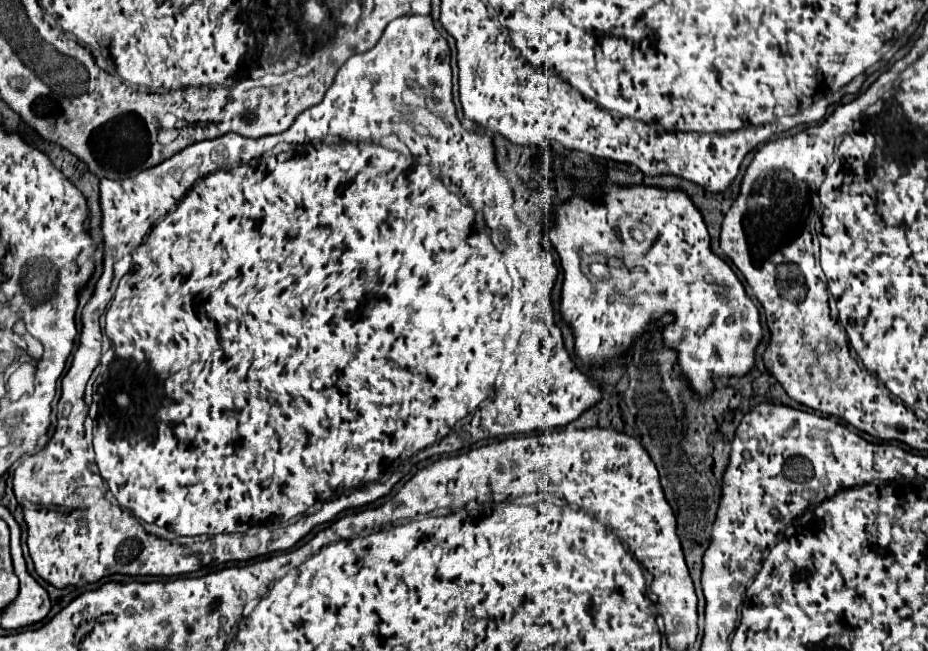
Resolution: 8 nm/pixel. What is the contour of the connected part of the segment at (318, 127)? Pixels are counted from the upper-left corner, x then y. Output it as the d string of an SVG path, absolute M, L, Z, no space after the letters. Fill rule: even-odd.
M401 16L401 18L397 18L397 20L393 20L393 22L391 22L391 24L389 24L389 26L387 26L387 28L385 28L385 32L383 32L383 36L381 36L381 40L379 40L379 42L377 42L377 46L375 46L375 48L371 48L371 50L369 50L369 52L365 52L365 54L355 54L355 56L351 56L351 58L349 58L349 60L347 60L347 62L345 62L345 66L341 66L341 70L339 70L339 72L337 72L337 78L335 78L335 82L333 82L333 86L331 86L331 88L329 88L329 90L327 90L327 94L325 94L325 98L323 98L323 100L321 100L321 102L319 102L319 104L317 104L317 106L313 106L313 108L307 108L307 110L305 110L305 112L303 112L303 114L301 114L301 116L299 116L299 118L295 118L295 122L293 122L293 124L291 124L291 128L289 128L289 130L285 130L285 132L281 132L281 134L277 134L277 136L263 136L263 138L257 138L257 140L249 140L249 138L243 138L243 136L239 136L239 134L235 134L235 132L227 132L227 134L223 134L223 136L219 136L219 138L215 138L215 140L203 140L203 142L197 142L197 144L191 144L191 146L187 146L187 148L185 148L185 150L181 150L181 152L179 152L179 154L173 154L173 156L171 156L171 158L167 158L167 160L163 160L163 162L161 162L161 166L153 166L153 168L149 168L149 170L143 170L143 172L139 172L139 174L137 174L137 176L135 176L135 178L125 178L125 180L111 180L111 178L103 178L103 180L101 180L101 210L103 210L103 222L101 222L101 230L103 230L103 238L105 238L105 274L103 274L103 276L101 276L101 280L99 280L99 282L97 282L97 288L95 288L95 294L93 294L93 298L91 298L91 300L89 300L89 302L87 302L87 306L85 306L85 308L83 308L83 332L81 332L81 340L79 340L79 348L77 348L77 352L75 352L75 356L73 356L73 364L71 364L71 368L69 368L69 372L67 372L67 374L65 374L65 378L63 378L63 382L61 382L61 398L59 398L59 404L57 404L57 430L55 430L55 434L53 434L53 438L51 438L51 442L49 442L49 444L47 444L47 446L45 446L45 448L41 448L41 450L39 450L39 452L35 452L35 454L33 454L33 456L31 456L31 458L27 458L27 460L25 460L25 462L23 462L23 464L21 464L21 466L19 466L19 468L17 468L17 470L15 470L15 476L13 476L13 492L15 492L15 498L17 498L17 502L19 502L19 506L21 506L21 508L23 508L23 514L25 514L25 522L27 522L27 546L29 546L29 554L31 554L31 558L33 558L33 564L35 564L35 570L37 570L37 574L39 574L39 576L41 576L41 578L43 578L43 580L45 580L45 582L49 582L49 584L51 584L51 586L55 586L55 588L67 588L67 586L83 586L83 584L95 584L95 582L97 582L97 580L101 580L101 578L105 578L105 576L113 576L113 574L123 574L123 576L147 576L147 574L149 574L149 576L179 576L179 574L191 574L191 572L195 572L195 570L199 570L199 568L203 568L203 566L209 566L209 564L213 564L213 562L221 562L221 564L223 564L223 562L229 562L229 560L239 560L239 562L243 562L243 560L251 560L251 558L257 558L257 556L265 556L265 554L271 554L271 552L281 552L281 550L287 550L287 548L291 548L291 546L295 546L295 544L297 544L297 542L299 542L299 540L301 540L301 538L303 538L303 536L307 536L307 534L309 534L309 532L311 532L311 530L313 530L313 528L315 528L315 526L317 526L317 524L323 524L323 522L331 522L331 520L333 520L333 518L335 518L335 516L337 516L337 514L339 514L339 512L343 512L343 510L347 510L347 508L361 508L361 506L367 506L367 504L371 504L371 502L375 502L375 500L379 500L379 498L383 498L383 496L387 496L387 494L389 494L389 492L391 492L391 488L393 488L393 486L395 486L395 484L397 484L397 482L399 482L399 480L401 480L401 478L403 478L403 476L405 476L405 474L407 474L407 472L409 472L409 468L411 468L411 464L409 464L409 466L403 466L403 468L399 468L399 466L401 466L401 464L403 464L403 462L405 462L405 460L409 460L409 458L411 458L411 456L415 456L415 454L417 454L417 452L421 452L421 458L429 458L429 456L433 456L433 454L439 454L439 450L447 450L447 452L453 452L453 450L461 450L461 448L469 448L469 446L471 446L471 444L475 444L475 442L477 442L477 440L483 440L483 438L495 438L495 436L501 436L501 434L503 434L503 436L511 436L511 434L527 434L527 432L535 432L535 430L551 430L551 428L557 428L557 426L567 426L567 424L569 424L569 422L573 422L573 420L577 420L577 418L579 418L579 416L581 416L581 414L583 414L583 412L585 412L585 410L589 410L589 408L593 408L593 406L595 406L595 404L597 404L597 402L601 402L601 388L599 388L599 384L597 384L597 382L595 382L595 380L593 380L593 378L589 378L589 376L585 376L585 374L581 374L581 372L579 372L579 370L577 370L577 368L575 368L575 364L573 364L573 360L571 360L571 356L569 356L569 352L567 352L567 350L565 350L565 344L563 344L563 336L561 336L561 330L559 330L559 328L557 328L557 324L555 324L555 318L553 318L553 308L551 308L551 292L553 292L553 286L555 286L555 280L557 280L557 274L559 274L559 270L557 270L557 266L555 266L555 262L553 262L553 258L551 258L551 254L549 254L549 252L547 252L547 250L545 250L545 242L543 242L543 230L545 230L545 227L551 227L551 226L552 226L552 220L551 220L551 217L550 217L550 216L551 216L551 214L549 214L549 216L547 216L547 218L545 218L545 214L541 214L541 212L539 212L539 210L535 210L535 214L531 214L531 226L529 226L529 228L527 228L527 226L523 226L523 224L521 224L521 222L519 222L519 218L517 218L517 214L515 214L515 210L513 210L513 198L511 198L511 186L509 186L509 182L507 182L507 178L505 178L505 174L503 174L503 172L501 172L501 170L499 170L499 166L497 166L497 162L495 162L495 146L493 146L493 142L491 142L491 136L489 136L489 134L479 134L479 132L471 132L471 130L465 130L465 128L463 128L463 124L461 124L461 122L459 122L459 118L457 118L457 110L455 110L455 104L453 104L453 96L451 96L451 66L449 66L449 62L451 62L451 50L449 50L449 46L447 46L447 40L445 40L445 38L443 38L443 34L441 34L441 32L439 32L439 30L437 30L437 28L435 28L435 24L433 24L433 18L431 18L431 16ZM393 128L401 128L401 130L399 130L399 134L397 134L397 136L399 136L399 138L401 138L401 140L403 140L403 142L405 142L405 144L407 144L407 146L409 146L409 150L411 150L411 154L413 154L413 156L425 156L425 154L427 154L427 156L429 156L429 158L431 158L431 164L433 164L433 166L437 166L437 168L441 168L441 170L443 170L443 174L447 174L447 176L449 176L449 178L451 178L451 182L453 182L453 184L455 184L455 186L457 186L457 190L459 190L459 186L463 186L463 192L459 192L459 194L451 194L451 192L449 192L449 190L447 190L447 188L445 188L445 186L443 186L443 182L441 182L441 180L439 180L439 178L435 178L435 176L433 176L433 174L431 174L431 168L429 168L429 166L423 166L423 164L419 164L419 162L415 162L415 158L414 158L414 157L413 157L413 156L412 156L412 155L411 155L411 154L410 154L410 155L409 155L409 156L406 156L406 155L405 155L405 154L401 154L401 153L399 153L399 152L397 152L397 151L393 151L393 150L390 150L390 149L388 149L388 148L386 148L386 147L384 147L384 146L379 146L379 144L373 144L373 140L377 140L377 138L383 138L383 136L389 136L389 135L391 135L391 134L393 134L393 133L394 133L394 132L393 132ZM279 144L295 144L295 146L297 146L297 144L311 144L311 146L299 146L299 150L289 150L289 146L279 146ZM275 148L279 148L279 150L283 150L283 154L267 154L267 150L275 150ZM127 254L131 254L131 260L133 260L133 262L131 262L131 270L129 270L129 272L127 272L127 274L125 274L125 276L123 276L123 278L121 278L121 280L119 280L119 286L117 286L117 292L115 292L115 296L113 296L113 295L112 295L112 293L111 293L111 290L109 290L109 286L111 286L111 280L113 280L113 264L115 264L115 262L117 262L117 260L121 260L121 258L123 258L123 256L127 256ZM103 314L105 314L105 334L107 334L107 338L109 338L109 342L111 342L111 348L113 348L113 354L115 354L115 358L113 358L113 360L111 360L111 364L109 364L109 368L107 368L107 372L105 372L105 374L103 374L103 376L101 376L101 378L99 378L99 380L97 380L97 382L95 382L95 386L93 386L93 404L91 404L91 408L89 408L89 416L91 416L91 418L93 418L93 446L95 446L95 464L97 464L97 468L99 468L99 474L101 474L101 478L99 478L99 474L91 474L91 472L89 472L89 468L87 468L87 440L85 440L85 438L83 438L83 418L87 418L87 404L85 404L85 400L83 400L83 394L85 394L85 386L87 386L87 380L89 380L89 376L91 376L91 374L93 374L93 370L95 370L95 368L97 368L97 364L99 364L99 358L101 358L101 316L103 316ZM469 414L472 414L472 416L473 416L473 418L471 418L471 420L469 420L469 424L465 424L465 426L459 426L459 422L461 422L461 420L463 420L463 418L467 418L467 416L469 416ZM385 472L393 472L393 474L391 474L391 478L389 478L389 480L387 480L387 482L383 482L383 484L381 484L381 482L377 482L377 480L379 480L379 478L381 478L381 476L383 476L383 474L385 474ZM103 480L105 480L105 482L107 482L107 486L109 486L109 490L111 490L111 494L113 494L113 496L115 496L115 498L117 498L117 502L119 502L119 504L121 504L121 506L123 506L123 508L127 508L127 510L123 510L123 508L121 508L121 506L115 506L115 504L111 504L111 502L107 502L107 500L105 500L105 482L103 482ZM315 504L319 504L319 510L317 510L317 512L315 512L315 514L305 514L305 512L307 512L307 510L309 510L309 508L311 508L311 506L315 506ZM137 518L139 518L139 520L143 520L143 522L149 522L149 524L157 524L157 526L163 526L163 528L167 528L167 530L171 530L171 532L175 532L175 534L179 534L179 536L201 536L201 534L205 534L205 536L217 536L217 534L233 534L233 532L247 532L247 530L249 530L249 528L251 528L251 530L249 530L249 532L247 532L247 534L237 534L237 536L225 536L225 550L221 550L221 546L219 546L219 548L217 548L217 544L215 544L215 542L211 542L211 540L195 540L195 542L189 542L189 544L187 544L187 542L185 542L185 544L181 544L181 542L169 542L169 540L165 540L165 538L159 538L159 536L153 536L153 534L147 534L147 532L145 532L145 528L143 528L143 526L141 526L141 522L139 522L139 520L137 520Z

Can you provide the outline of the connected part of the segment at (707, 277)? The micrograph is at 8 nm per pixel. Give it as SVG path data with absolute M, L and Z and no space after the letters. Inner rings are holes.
M607 186L607 190L603 190L607 196L605 196L605 204L593 204L589 200L583 200L583 198L571 198L567 204L559 206L559 210L555 212L555 226L547 232L549 240L553 242L559 258L561 258L561 266L563 266L563 272L565 272L565 280L563 280L563 294L561 294L561 314L565 318L565 322L571 326L573 334L575 334L575 352L577 356L581 356L583 362L589 362L589 364L601 364L609 358L619 358L623 356L631 346L633 346L633 338L637 338L639 334L645 332L645 328L651 324L651 320L657 320L661 318L663 314L671 312L675 316L675 322L669 324L665 330L663 330L663 338L665 338L665 344L671 346L673 350L679 352L679 366L683 370L683 376L689 380L689 384L693 386L693 390L701 396L709 394L713 390L713 380L711 376L743 376L751 370L753 362L755 362L755 348L761 340L761 322L759 322L759 310L757 306L751 302L751 298L745 294L745 288L743 284L739 282L739 278L735 276L735 272L729 268L729 264L715 256L711 252L711 246L709 246L709 232L707 232L707 226L703 222L703 216L701 212L695 208L695 204L689 200L689 196L681 190L661 190L661 188L651 188L651 186ZM599 256L603 256L605 260L609 258L615 258L615 260L621 260L625 266L631 266L631 268L639 268L639 280L629 286L629 288L619 288L619 292L611 290L611 286L607 284L597 284L597 282L591 282L583 272L583 260L597 260Z

